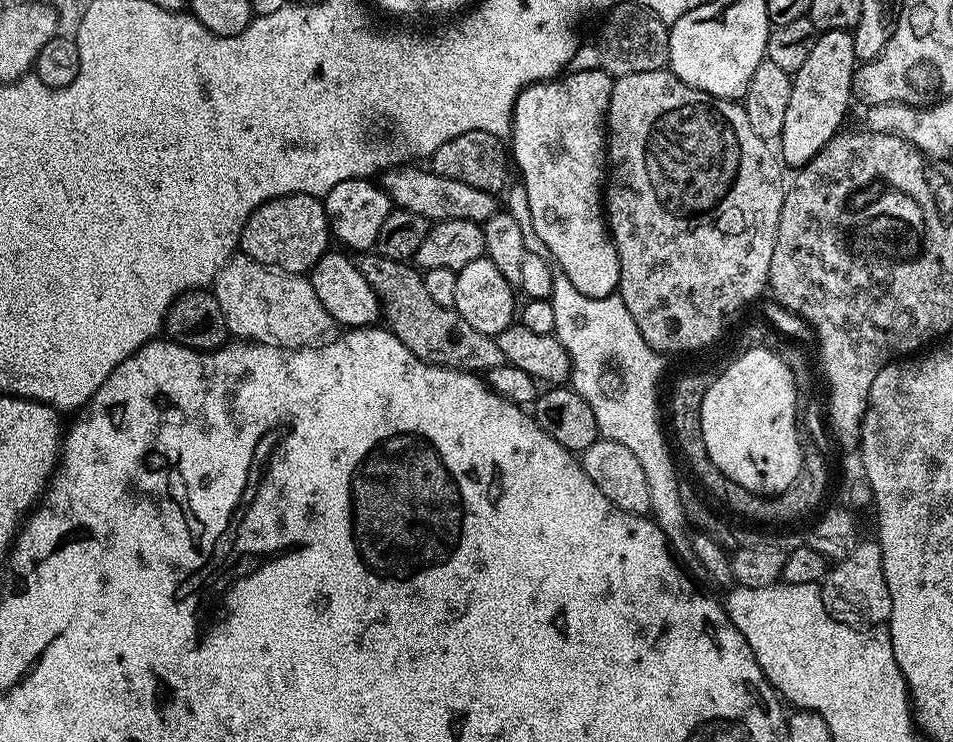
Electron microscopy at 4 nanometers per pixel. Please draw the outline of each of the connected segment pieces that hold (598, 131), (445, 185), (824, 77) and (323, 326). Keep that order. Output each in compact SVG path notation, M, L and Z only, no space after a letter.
M596 66L571 72L521 90L512 112L510 156L520 167L534 230L546 242L555 267L584 296L606 298L620 286L620 263L606 223L605 200L606 113L613 77Z
M404 162L399 166L389 166L379 173L378 183L384 189L384 193L392 200L393 205L398 208L405 208L414 214L422 214L430 222L437 220L453 220L454 218L462 218L469 220L475 224L483 225L484 221L489 220L498 210L496 204L497 197L491 192L483 192L474 186L466 186L466 182L458 182L454 178L446 178L439 176L438 173L424 168L411 168L411 163Z
M830 30L817 35L814 50L810 50L802 70L792 76L786 122L782 122L778 137L778 156L787 167L789 164L792 170L799 170L809 164L830 143L832 137L845 127L844 115L848 112L848 103L854 100L852 80L856 77L857 67L851 31Z
M233 254L220 268L214 291L229 333L244 342L295 350L323 341L334 328L332 316L318 302L307 275L268 268L243 254Z

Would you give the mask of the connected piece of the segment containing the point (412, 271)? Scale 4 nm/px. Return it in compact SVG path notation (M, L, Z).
M364 254L359 257L358 267L362 278L370 282L374 294L380 299L383 319L386 321L388 331L393 332L413 352L419 360L425 360L427 364L437 364L443 368L463 368L477 374L487 374L494 366L502 366L506 361L502 350L498 350L495 339L470 326L462 314L458 314L455 308L443 308L430 298L424 285L423 275L411 263L402 260L388 260L379 254Z

